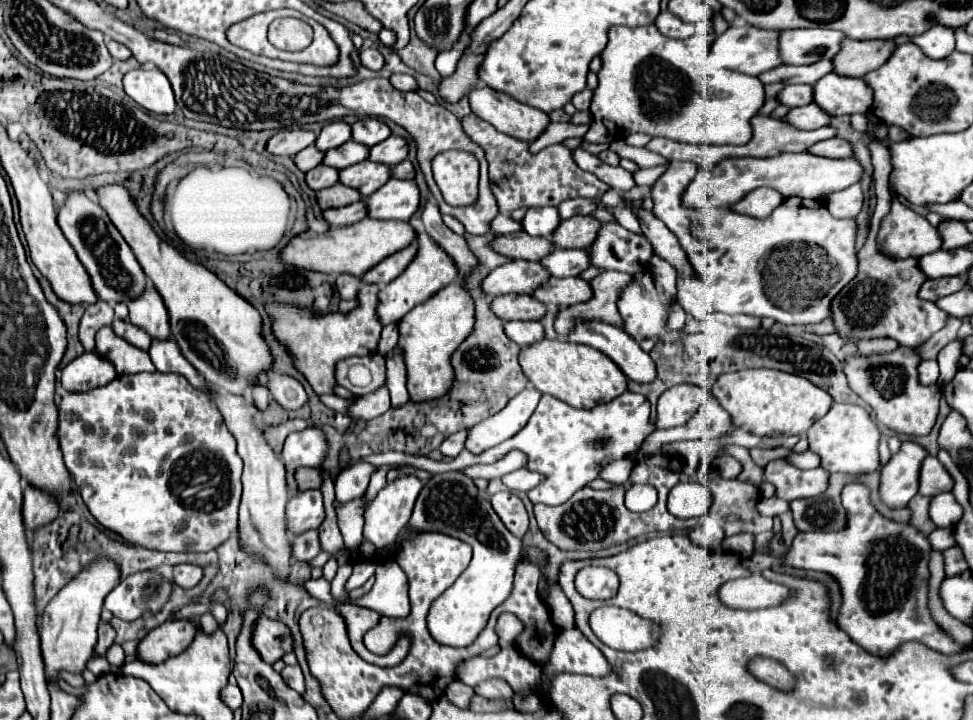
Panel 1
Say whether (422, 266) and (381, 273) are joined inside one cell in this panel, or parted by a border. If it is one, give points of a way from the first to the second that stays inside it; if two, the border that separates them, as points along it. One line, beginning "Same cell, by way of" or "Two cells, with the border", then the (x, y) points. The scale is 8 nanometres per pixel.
Two cells, with the border (380, 286), (388, 285), (390, 282), (393, 282), (414, 261), (414, 258), (416, 257), (416, 254), (419, 250), (419, 244), (417, 241)

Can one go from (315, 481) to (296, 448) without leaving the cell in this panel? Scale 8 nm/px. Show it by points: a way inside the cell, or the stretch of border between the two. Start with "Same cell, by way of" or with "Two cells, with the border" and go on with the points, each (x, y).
Two cells, with the border (299, 491), (297, 479), (295, 479), (295, 473), (297, 473), (297, 469), (301, 469), (301, 467), (323, 467)

